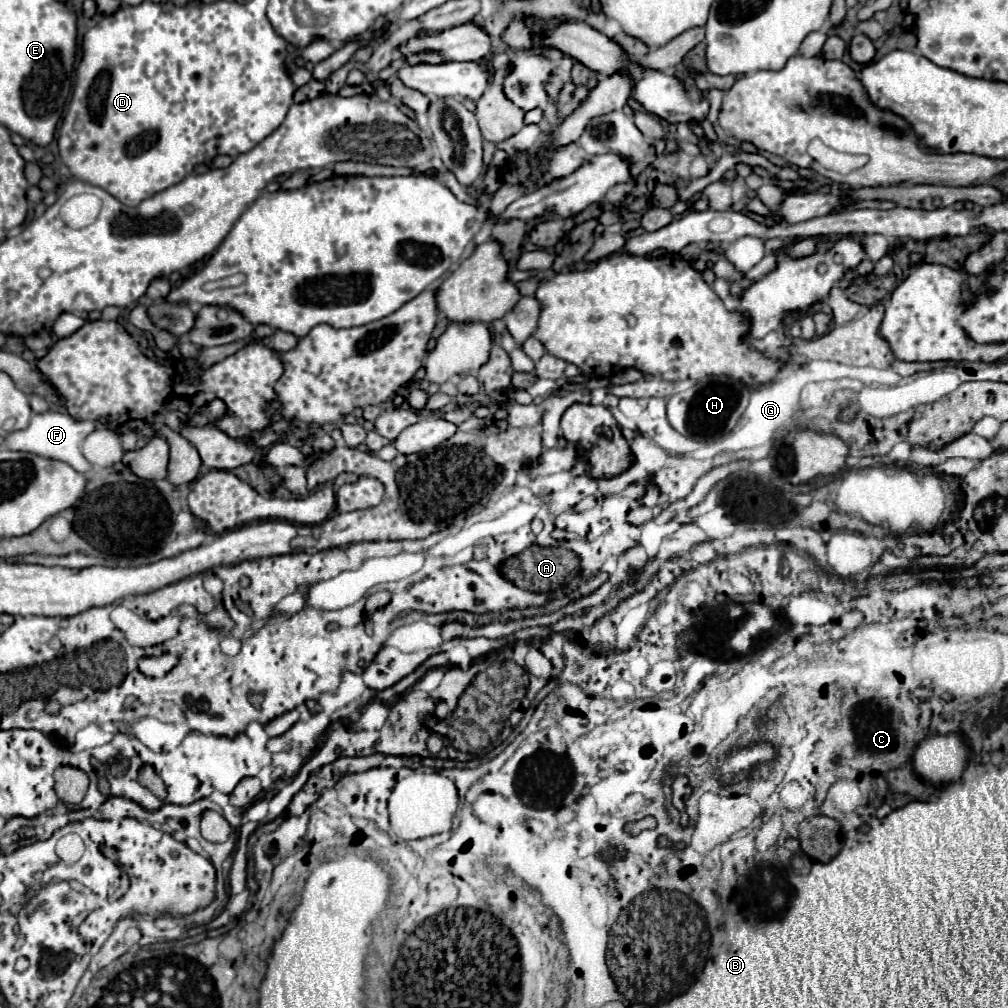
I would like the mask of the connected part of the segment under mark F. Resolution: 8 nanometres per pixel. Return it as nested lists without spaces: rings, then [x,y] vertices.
[[[46,411],[46,413],[34,413],[32,421],[26,429],[14,431],[10,435],[4,437],[2,447],[12,449],[12,451],[26,451],[26,453],[34,453],[46,459],[56,459],[56,461],[64,461],[68,465],[72,465],[78,473],[90,473],[92,465],[86,461],[86,457],[82,455],[82,443],[86,439],[88,433],[94,431],[94,421],[78,421],[74,419],[70,413],[60,413],[60,411]]]

